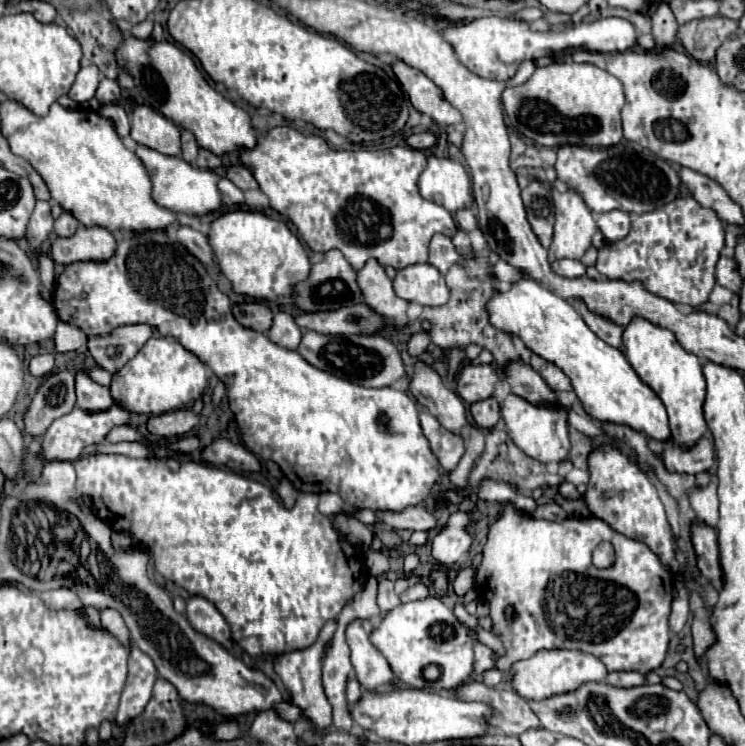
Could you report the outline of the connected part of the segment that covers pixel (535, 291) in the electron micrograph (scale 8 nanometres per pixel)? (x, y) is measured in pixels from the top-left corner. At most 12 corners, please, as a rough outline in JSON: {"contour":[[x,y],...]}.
{"contour":[[533,279],[489,323],[571,379],[585,411],[667,439],[667,413],[625,355]]}

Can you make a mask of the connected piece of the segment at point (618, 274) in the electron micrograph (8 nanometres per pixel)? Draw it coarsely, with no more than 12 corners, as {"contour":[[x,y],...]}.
{"contour":[[693,197],[631,217],[597,271],[707,303],[723,221]]}

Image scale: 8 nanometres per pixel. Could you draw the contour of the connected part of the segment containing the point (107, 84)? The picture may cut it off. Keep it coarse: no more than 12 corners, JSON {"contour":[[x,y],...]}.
{"contour":[[103,77],[97,87],[101,105],[117,101],[121,95],[119,83]]}

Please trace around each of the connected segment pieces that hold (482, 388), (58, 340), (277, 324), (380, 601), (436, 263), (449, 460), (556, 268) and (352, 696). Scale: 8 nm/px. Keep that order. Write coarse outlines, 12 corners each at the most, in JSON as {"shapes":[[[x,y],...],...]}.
{"shapes":[[[465,365],[457,391],[465,403],[495,395],[491,365]],[[59,321],[57,351],[79,349],[87,335],[71,323]],[[277,313],[267,337],[285,349],[297,349],[303,331],[289,313]],[[387,577],[379,579],[379,619],[401,605]],[[433,235],[429,263],[445,275],[461,261],[451,239]],[[429,411],[423,433],[443,473],[457,467],[463,439],[449,433]],[[575,259],[555,261],[553,273],[569,279],[585,275],[585,265]],[[349,677],[347,701],[357,703],[363,693],[357,679]]]}

